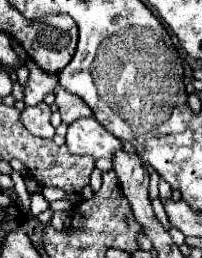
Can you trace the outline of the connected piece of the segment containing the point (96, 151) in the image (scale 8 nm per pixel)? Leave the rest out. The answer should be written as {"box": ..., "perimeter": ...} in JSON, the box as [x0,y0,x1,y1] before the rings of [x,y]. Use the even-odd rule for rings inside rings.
{"box":[66,116,122,158],"perimeter":[[[94,116],[78,118],[68,126],[66,146],[72,154],[88,154],[94,158],[112,158],[122,148],[120,140],[112,136]]]}

